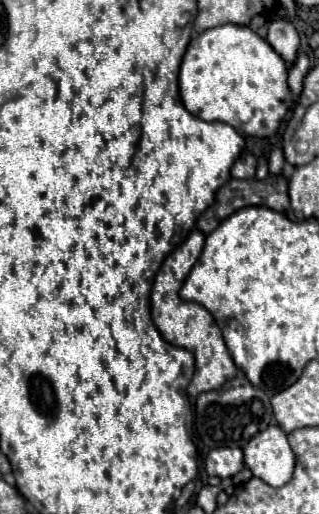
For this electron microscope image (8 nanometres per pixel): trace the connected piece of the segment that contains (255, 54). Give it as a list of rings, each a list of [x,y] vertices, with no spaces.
[[[221,25],[195,35],[179,71],[179,93],[189,113],[203,121],[223,121],[243,135],[271,139],[289,115],[293,99],[283,57],[251,27]]]

